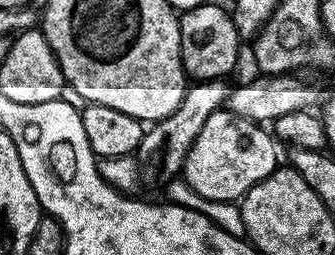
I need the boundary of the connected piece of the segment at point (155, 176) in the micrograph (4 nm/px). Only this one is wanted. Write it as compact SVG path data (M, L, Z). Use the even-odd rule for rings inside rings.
M226 79L192 83L181 98L181 106L177 106L177 110L173 110L173 114L169 114L164 120L154 121L144 131L137 153L139 178L144 185L163 186L182 173L185 158L193 142L197 142L197 134L201 134L201 126L205 126L205 122L209 122L209 118L226 105L229 95L227 83Z

